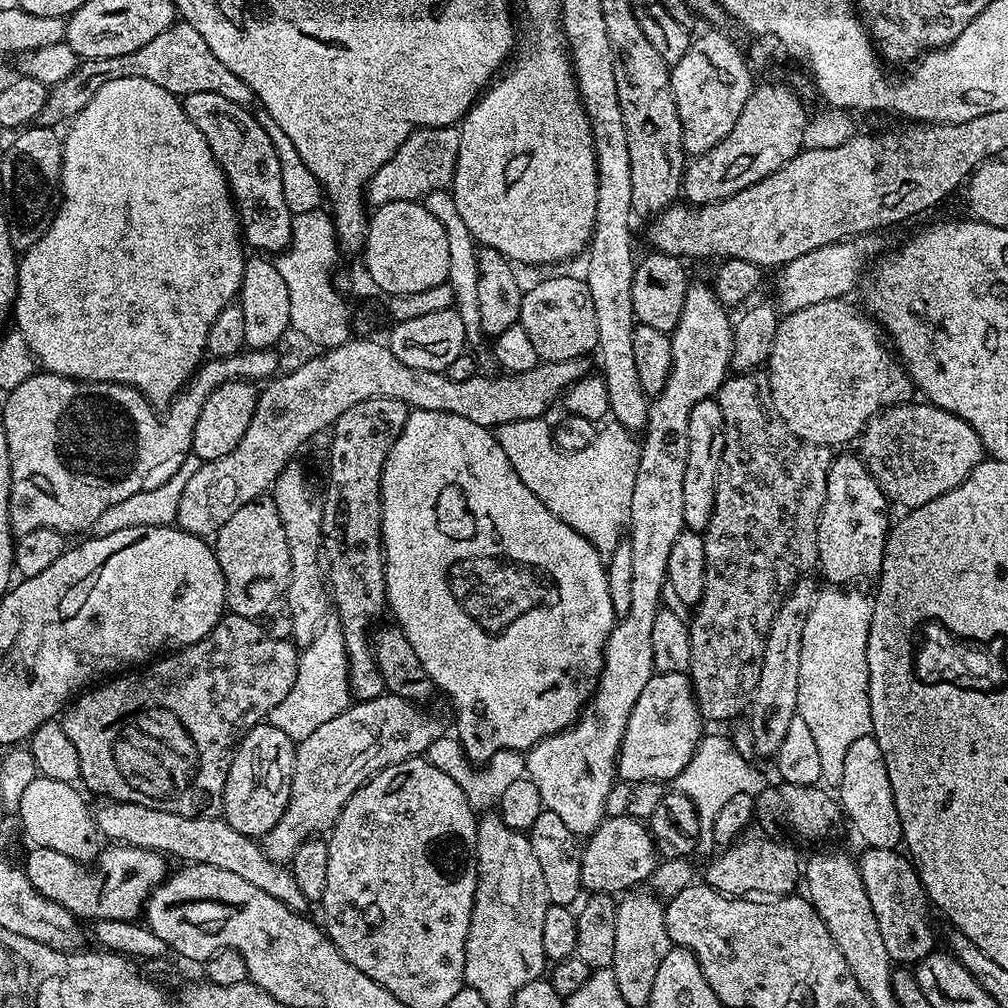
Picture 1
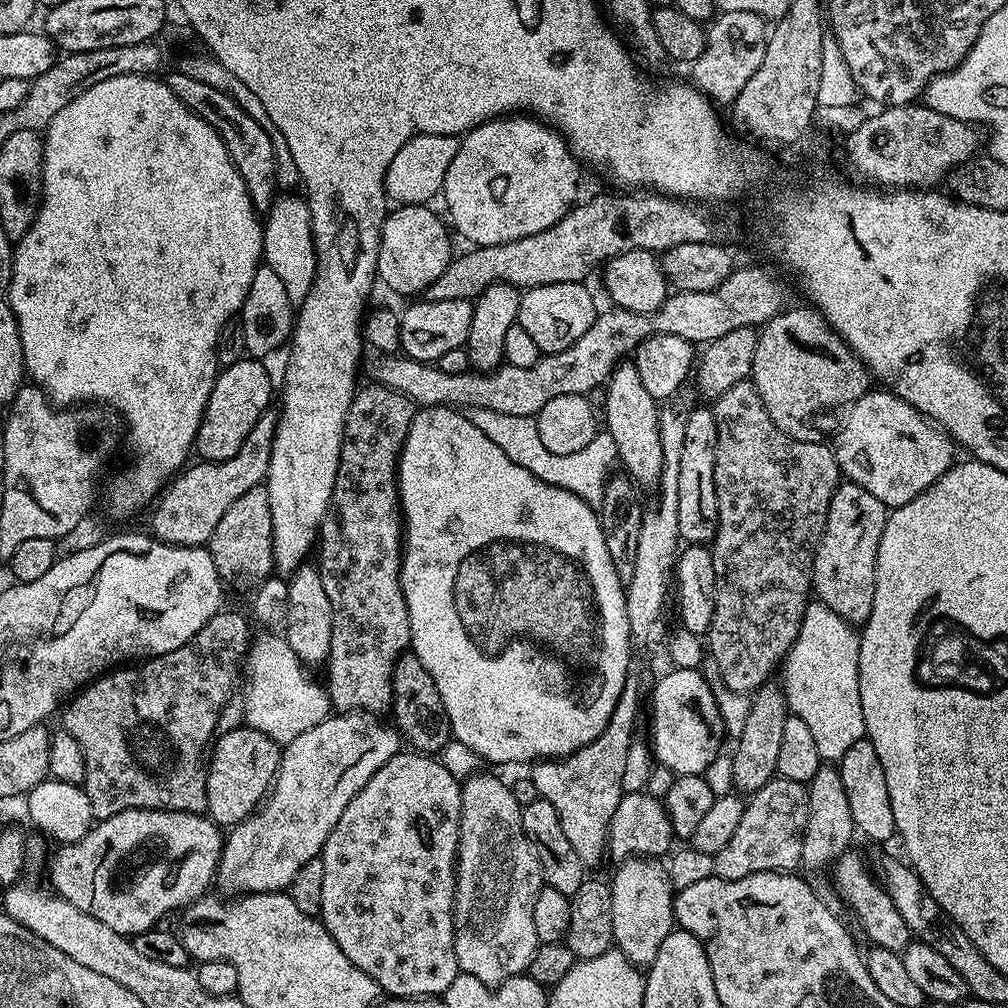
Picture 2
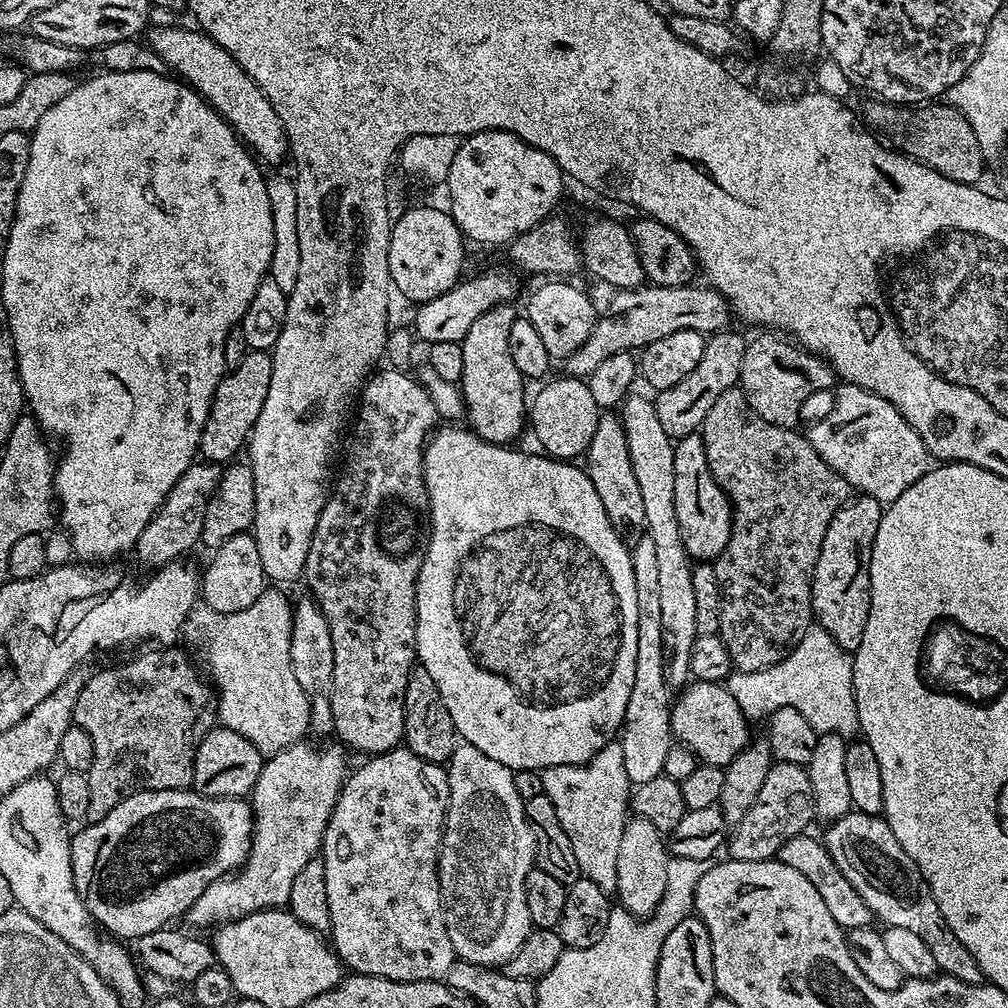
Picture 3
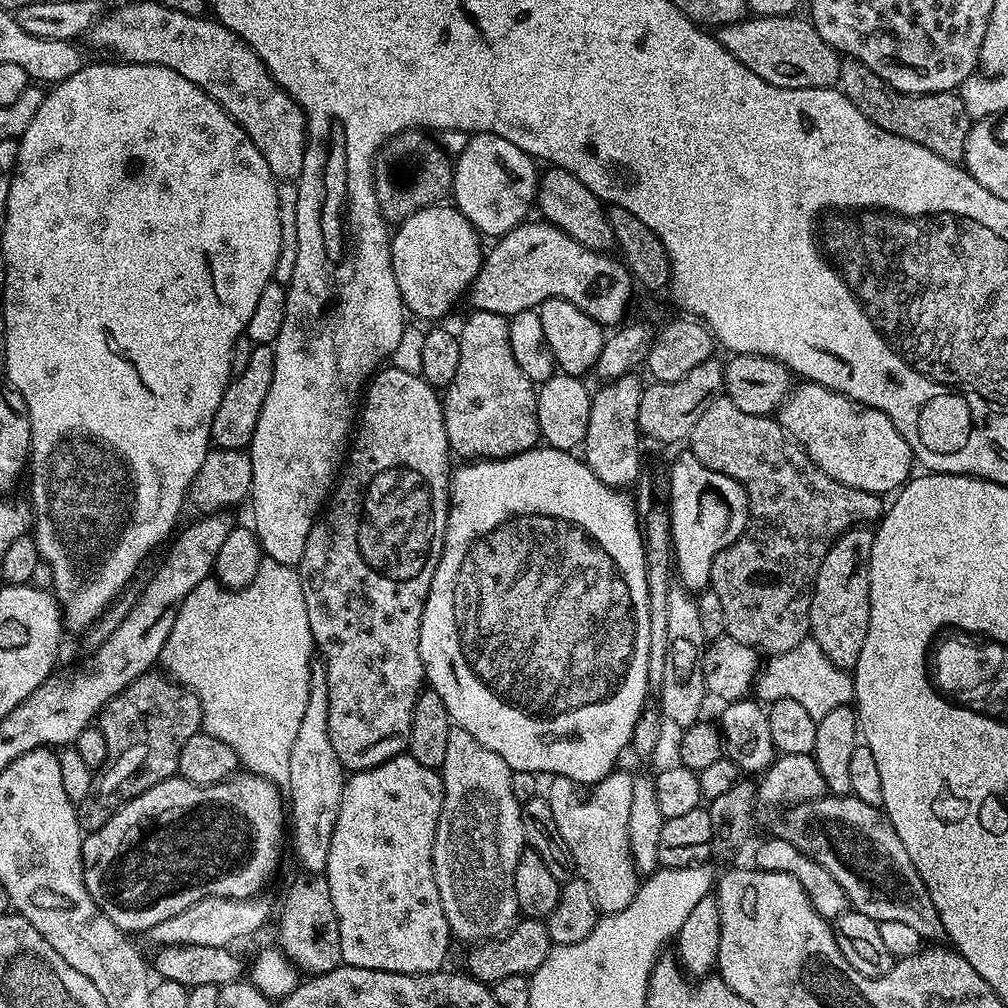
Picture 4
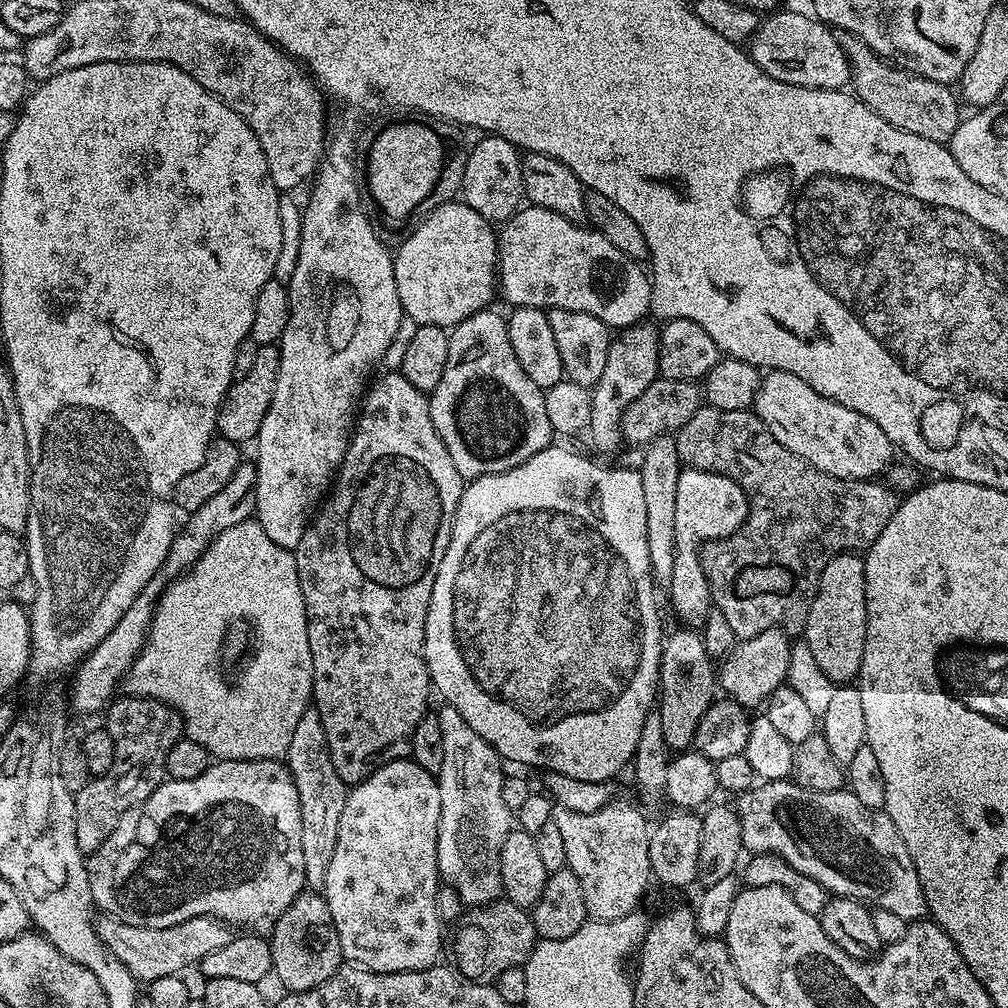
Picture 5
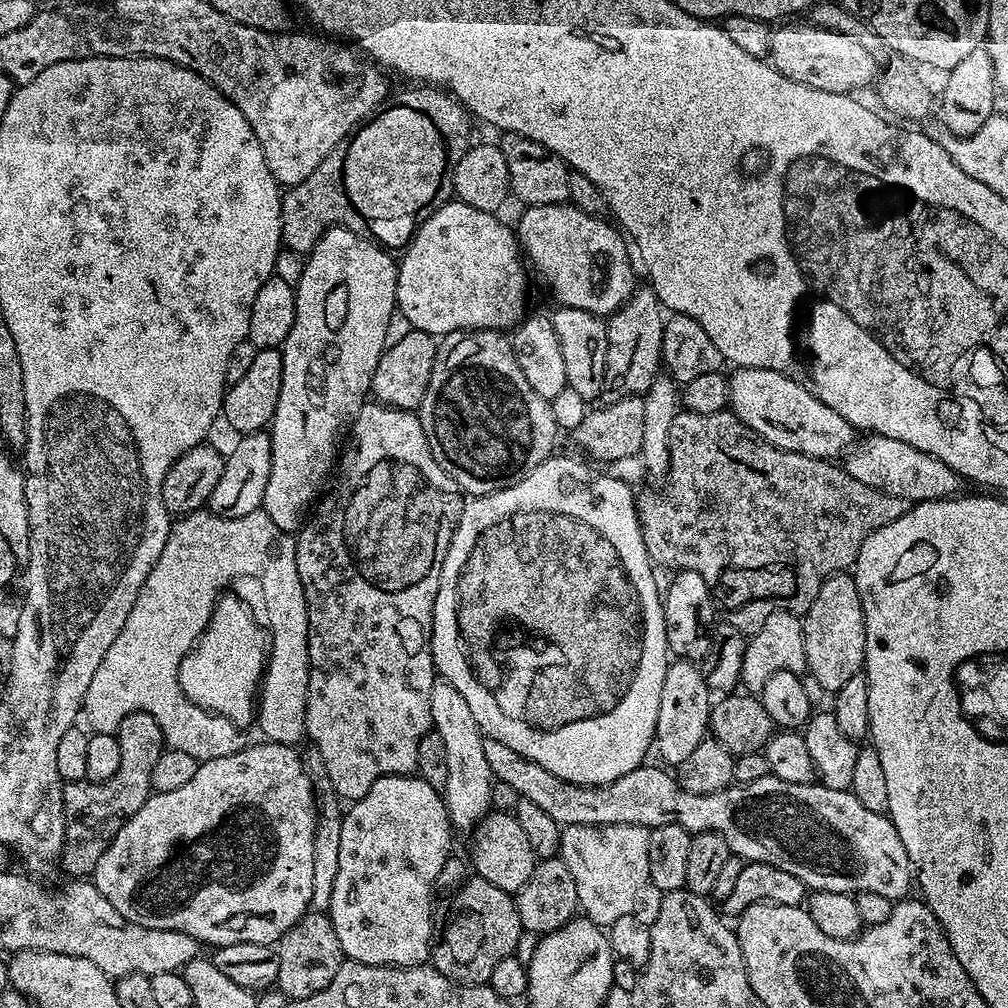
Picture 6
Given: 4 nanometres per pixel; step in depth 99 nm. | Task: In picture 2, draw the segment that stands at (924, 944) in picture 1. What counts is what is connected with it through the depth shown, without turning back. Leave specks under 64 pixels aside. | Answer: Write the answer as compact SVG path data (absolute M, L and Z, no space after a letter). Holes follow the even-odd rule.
M849 850L836 859L831 865L832 880L836 883L836 892L848 903L850 911L856 915L864 936L869 945L886 950L894 950L903 953L904 947L910 943L910 933L906 922L902 922L902 914L898 914L898 906L886 894L886 890L880 885L879 880L870 871L869 865L855 850Z

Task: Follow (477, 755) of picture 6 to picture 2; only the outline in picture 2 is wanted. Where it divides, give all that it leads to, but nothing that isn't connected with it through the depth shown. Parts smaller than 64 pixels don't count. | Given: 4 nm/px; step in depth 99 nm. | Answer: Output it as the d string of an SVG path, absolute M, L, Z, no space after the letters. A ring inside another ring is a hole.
M473 774L463 781L460 789L460 841L456 851L456 889L452 903L454 918L454 954L460 971L474 974L478 982L495 986L506 978L527 973L540 944L534 934L534 898L544 884L540 859L534 846L522 830L521 804L514 798L511 787L496 776Z

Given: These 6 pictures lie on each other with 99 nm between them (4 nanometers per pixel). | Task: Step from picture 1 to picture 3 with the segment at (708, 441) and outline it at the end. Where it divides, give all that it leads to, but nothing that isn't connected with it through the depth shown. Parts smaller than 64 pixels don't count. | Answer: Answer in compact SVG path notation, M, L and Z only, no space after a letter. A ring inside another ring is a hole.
M694 431L688 436L677 439L675 446L674 510L678 510L678 530L682 534L682 542L686 546L688 555L693 561L712 562L722 554L722 550L726 550L726 542L730 542L730 534L734 527L734 508L719 482L710 474L703 435L699 431Z

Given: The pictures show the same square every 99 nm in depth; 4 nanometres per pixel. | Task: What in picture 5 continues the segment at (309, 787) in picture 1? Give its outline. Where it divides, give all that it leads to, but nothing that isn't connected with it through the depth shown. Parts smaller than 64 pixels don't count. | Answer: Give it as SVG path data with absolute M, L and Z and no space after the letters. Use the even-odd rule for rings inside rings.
M107 914L101 915L95 921L96 937L103 942L112 957L118 962L122 962L130 970L130 974L137 982L147 982L154 978L166 978L183 973L183 968L199 965L202 958L206 958L206 954L210 954L214 950L222 950L222 946L226 946L232 941L234 932L229 925L216 920L213 916L195 916L186 922L178 922L174 926L166 926L165 928L147 928L146 926L130 926L121 920L115 920L113 916Z

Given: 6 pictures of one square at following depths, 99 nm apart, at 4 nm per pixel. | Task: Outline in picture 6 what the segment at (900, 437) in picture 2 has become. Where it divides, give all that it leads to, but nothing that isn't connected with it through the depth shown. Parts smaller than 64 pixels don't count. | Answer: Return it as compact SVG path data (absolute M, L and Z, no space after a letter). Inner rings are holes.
M736 368L733 373L728 376L730 411L766 442L787 452L812 456L815 460L843 457L852 447L852 424L846 422L842 414L830 410L830 406L818 402L818 398L814 398L806 386L794 382L785 372L765 368Z

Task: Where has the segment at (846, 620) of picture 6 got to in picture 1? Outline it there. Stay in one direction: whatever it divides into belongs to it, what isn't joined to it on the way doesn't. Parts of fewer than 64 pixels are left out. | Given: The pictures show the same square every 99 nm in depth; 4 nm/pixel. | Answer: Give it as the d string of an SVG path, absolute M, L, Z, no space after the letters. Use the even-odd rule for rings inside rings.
M853 454L853 456L840 456L837 455L832 461L830 470L828 471L828 477L826 478L826 502L822 502L822 510L820 511L820 517L818 518L818 554L820 555L818 561L818 572L821 572L826 579L829 580L829 585L832 586L852 586L855 580L864 580L867 576L872 578L879 577L882 570L882 558L884 557L884 547L888 541L888 533L890 531L890 519L888 520L888 508L890 509L890 501L887 496L884 495L883 490L878 486L878 482L870 474L868 465L864 463L863 459L859 455Z

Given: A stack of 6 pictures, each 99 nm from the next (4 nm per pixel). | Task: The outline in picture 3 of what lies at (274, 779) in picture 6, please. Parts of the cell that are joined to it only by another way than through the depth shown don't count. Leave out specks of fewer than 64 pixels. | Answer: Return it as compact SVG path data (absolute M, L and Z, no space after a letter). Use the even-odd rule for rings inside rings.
M186 788L134 792L118 802L106 818L84 826L77 836L75 833L71 837L74 886L84 897L93 921L105 933L128 942L169 927L179 916L181 919L206 886L235 873L252 849L252 806L247 799L235 796L210 798Z

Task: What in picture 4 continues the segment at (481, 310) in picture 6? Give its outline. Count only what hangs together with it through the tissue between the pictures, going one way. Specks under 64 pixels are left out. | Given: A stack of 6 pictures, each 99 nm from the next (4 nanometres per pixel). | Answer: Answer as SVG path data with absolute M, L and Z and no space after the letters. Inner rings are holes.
M451 203L432 204L412 212L390 240L392 269L405 309L428 322L440 322L472 287L482 266L481 237Z

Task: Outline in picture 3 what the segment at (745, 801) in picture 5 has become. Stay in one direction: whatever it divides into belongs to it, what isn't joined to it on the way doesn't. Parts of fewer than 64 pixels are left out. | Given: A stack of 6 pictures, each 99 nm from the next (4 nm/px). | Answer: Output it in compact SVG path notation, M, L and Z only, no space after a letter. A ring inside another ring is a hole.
M850 811L841 818L827 825L828 833L822 836L828 852L834 858L838 870L846 874L846 879L858 894L862 894L862 902L870 906L873 917L881 920L881 925L893 928L902 926L918 934L936 959L936 967L945 976L953 976L971 984L985 983L978 962L974 962L974 954L958 942L954 930L946 926L942 918L942 910L938 910L938 902L934 902L934 894L926 886L918 866L902 850L894 832L881 815L868 815L865 812Z

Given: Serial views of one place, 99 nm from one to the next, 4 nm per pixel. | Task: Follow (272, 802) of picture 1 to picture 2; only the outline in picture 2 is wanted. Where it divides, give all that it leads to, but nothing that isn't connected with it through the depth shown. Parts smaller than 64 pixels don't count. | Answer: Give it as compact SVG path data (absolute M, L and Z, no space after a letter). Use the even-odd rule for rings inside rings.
M241 726L220 732L211 745L210 759L207 761L207 815L221 826L241 824L251 816L267 797L272 781L276 779L281 755L281 745L262 734L262 730Z

